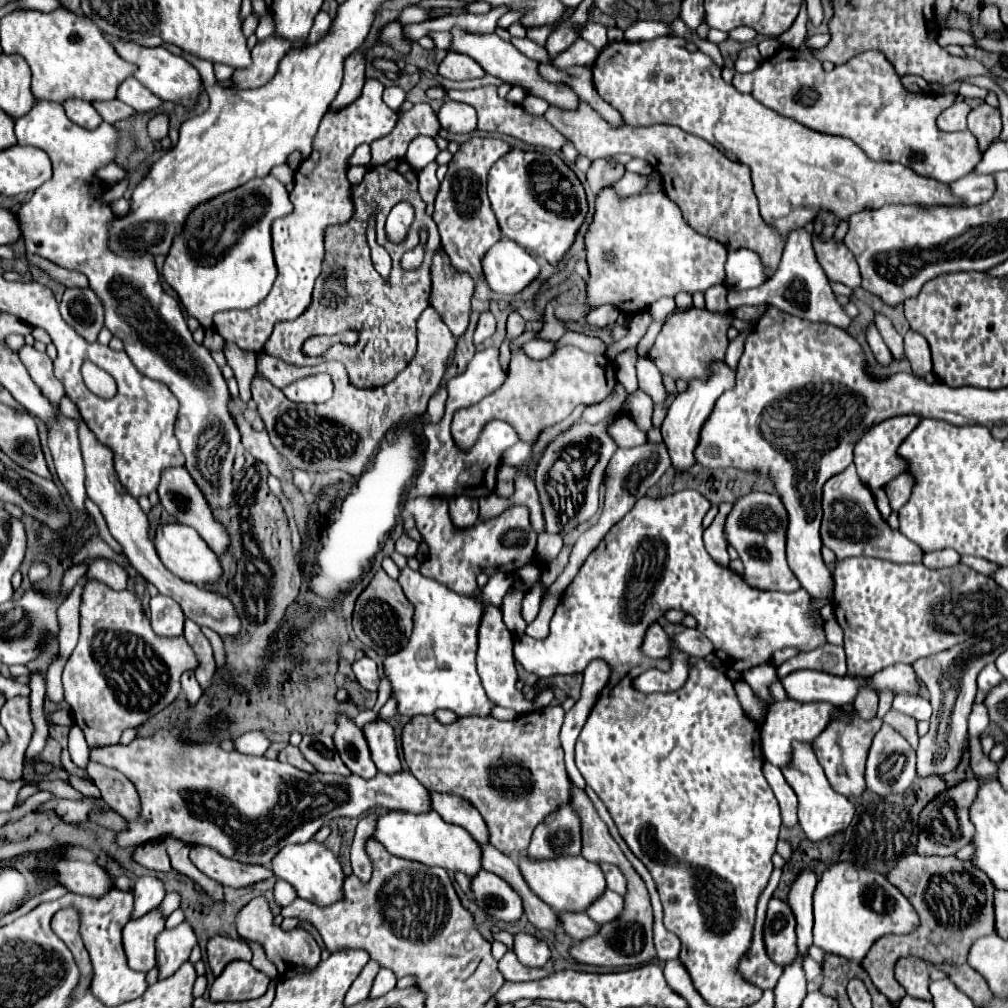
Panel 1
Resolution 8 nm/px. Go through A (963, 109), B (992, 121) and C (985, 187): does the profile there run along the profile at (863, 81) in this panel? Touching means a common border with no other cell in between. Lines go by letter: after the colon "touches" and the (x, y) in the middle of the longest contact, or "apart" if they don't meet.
A: touches (945, 130)
B: touches (976, 141)
C: touches (961, 176)

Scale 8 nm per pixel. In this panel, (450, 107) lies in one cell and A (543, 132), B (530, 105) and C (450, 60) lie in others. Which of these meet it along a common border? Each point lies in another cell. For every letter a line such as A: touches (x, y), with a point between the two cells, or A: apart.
A: touches (470, 106)
B: apart
C: apart

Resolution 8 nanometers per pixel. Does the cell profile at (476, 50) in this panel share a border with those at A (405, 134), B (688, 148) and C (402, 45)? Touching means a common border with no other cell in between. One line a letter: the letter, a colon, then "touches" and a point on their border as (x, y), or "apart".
A: apart
B: touches (565, 108)
C: apart

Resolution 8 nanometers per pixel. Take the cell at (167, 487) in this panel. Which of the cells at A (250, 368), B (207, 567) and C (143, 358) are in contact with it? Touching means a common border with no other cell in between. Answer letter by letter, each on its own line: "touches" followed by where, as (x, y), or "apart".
A: apart
B: touches (198, 534)
C: touches (199, 488)

